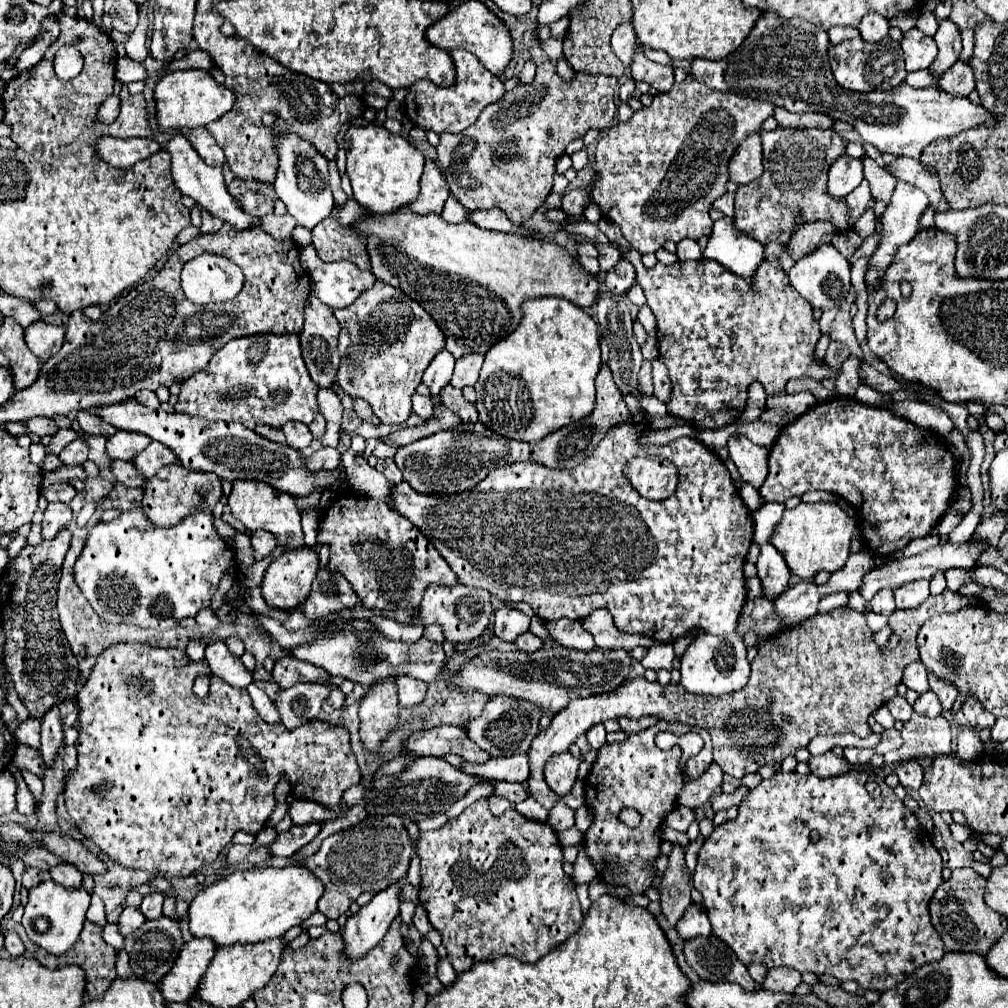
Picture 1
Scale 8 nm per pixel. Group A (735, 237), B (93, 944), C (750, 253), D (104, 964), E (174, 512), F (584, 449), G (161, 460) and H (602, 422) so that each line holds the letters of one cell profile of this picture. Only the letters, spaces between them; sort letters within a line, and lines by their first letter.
A C
B D
E
F H
G

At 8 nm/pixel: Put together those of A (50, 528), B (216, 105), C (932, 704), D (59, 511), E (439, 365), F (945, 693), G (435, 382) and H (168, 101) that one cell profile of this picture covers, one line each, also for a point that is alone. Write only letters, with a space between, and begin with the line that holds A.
A D
B H
C
E G
F

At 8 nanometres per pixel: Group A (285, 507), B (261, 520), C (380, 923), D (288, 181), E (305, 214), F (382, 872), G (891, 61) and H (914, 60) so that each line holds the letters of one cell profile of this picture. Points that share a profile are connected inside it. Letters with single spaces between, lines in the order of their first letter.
A B
C
D E
F
G
H

